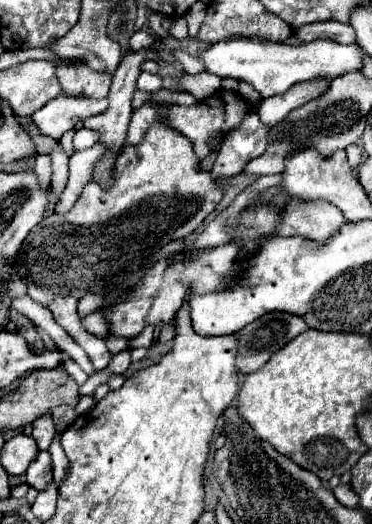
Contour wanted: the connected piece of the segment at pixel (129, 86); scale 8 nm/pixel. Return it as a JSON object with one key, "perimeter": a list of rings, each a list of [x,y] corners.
{"perimeter":[[[142,49],[142,51],[138,51],[138,53],[126,53],[126,55],[122,57],[122,61],[120,61],[120,65],[118,65],[118,69],[116,69],[116,73],[114,73],[110,93],[107,95],[109,103],[108,109],[106,109],[104,113],[94,115],[94,117],[88,117],[88,119],[84,121],[84,127],[96,131],[96,133],[100,135],[100,141],[102,141],[104,145],[108,145],[103,157],[96,163],[94,173],[92,173],[92,179],[94,179],[96,183],[100,183],[102,187],[110,185],[112,175],[114,175],[114,163],[116,163],[116,159],[124,146],[126,125],[130,123],[130,117],[132,117],[132,95],[134,95],[134,91],[136,91],[136,79],[138,79],[138,75],[140,75],[140,63],[142,63],[144,59],[154,59],[154,61],[158,61],[160,55],[158,55],[158,51]]]}

